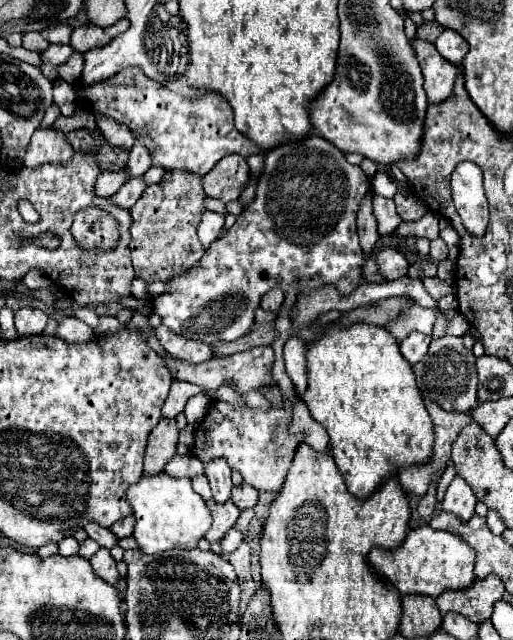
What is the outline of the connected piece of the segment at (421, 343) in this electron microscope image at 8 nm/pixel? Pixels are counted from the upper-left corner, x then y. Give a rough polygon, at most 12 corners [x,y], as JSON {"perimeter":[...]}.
{"perimeter":[[411,332],[399,346],[407,362],[427,354],[431,336]]}

